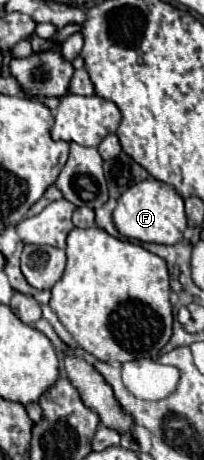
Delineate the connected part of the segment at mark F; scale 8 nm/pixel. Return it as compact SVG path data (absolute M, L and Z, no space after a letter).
M146 179L142 183L136 183L134 187L126 189L118 205L114 209L114 225L120 231L122 237L138 239L144 243L160 243L160 245L174 245L184 239L184 231L188 227L188 219L184 213L184 201L176 193L174 187L158 181L158 179Z

